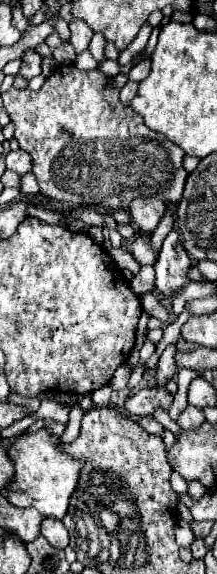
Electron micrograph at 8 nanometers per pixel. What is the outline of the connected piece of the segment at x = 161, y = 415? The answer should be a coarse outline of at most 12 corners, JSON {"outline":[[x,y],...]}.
{"outline":[[159,407],[153,417],[174,435],[182,429],[168,414],[168,411]]}

